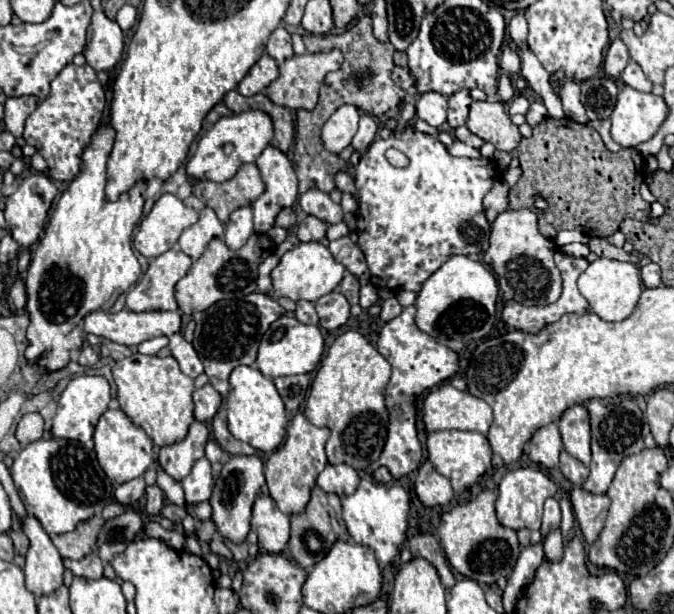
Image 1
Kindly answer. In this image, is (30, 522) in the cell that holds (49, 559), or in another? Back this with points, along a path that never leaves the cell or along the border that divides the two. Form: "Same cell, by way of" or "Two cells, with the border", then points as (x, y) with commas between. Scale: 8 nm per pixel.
Same cell, by way of (43, 541)

